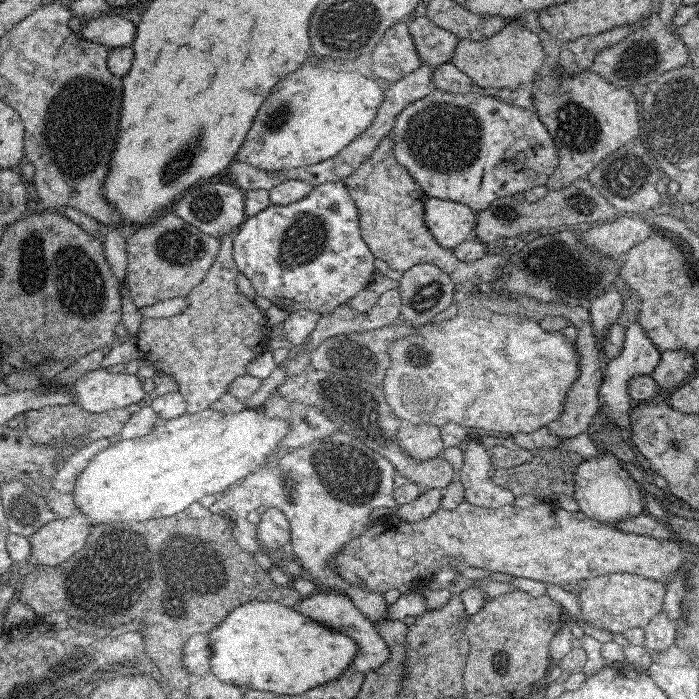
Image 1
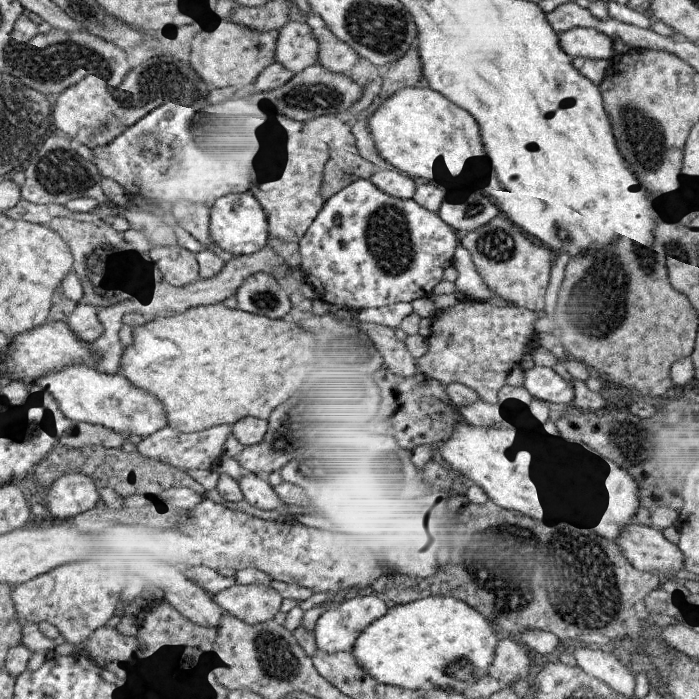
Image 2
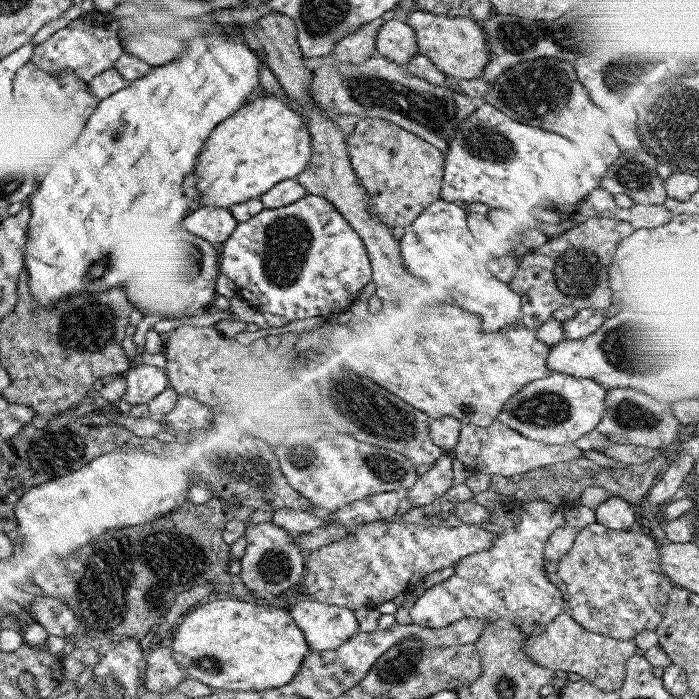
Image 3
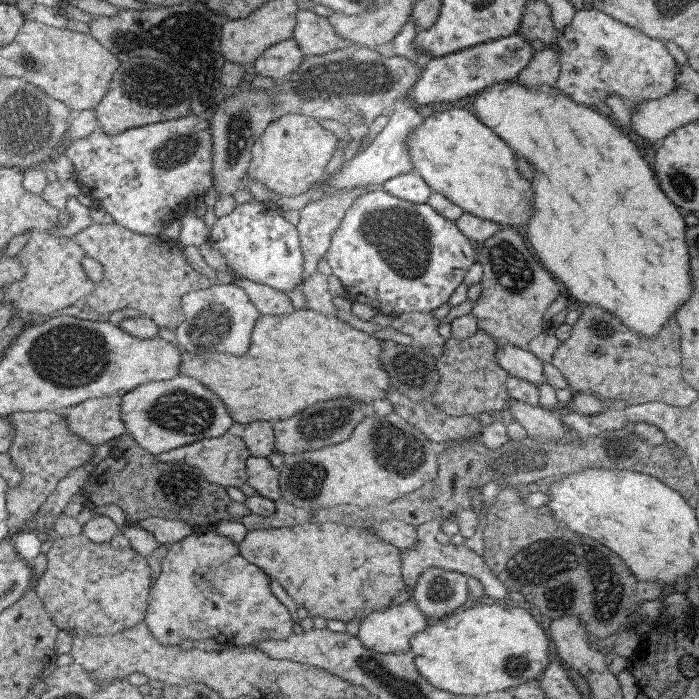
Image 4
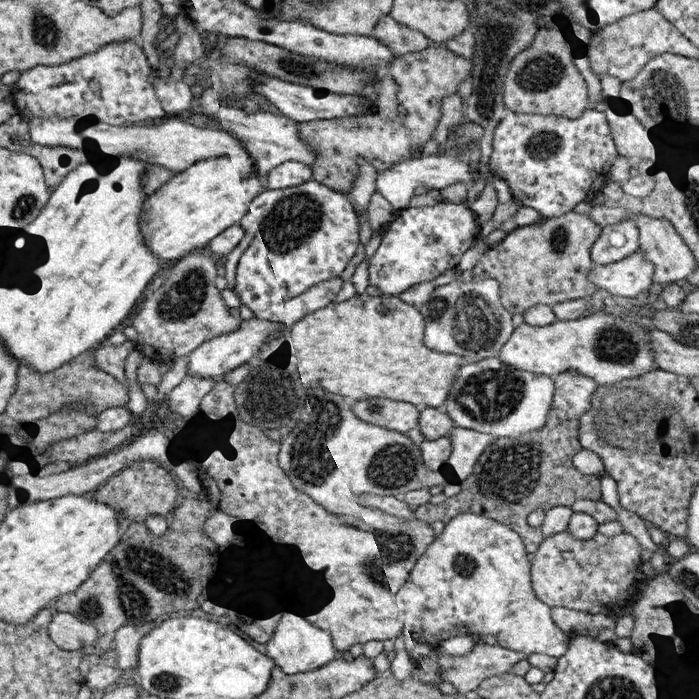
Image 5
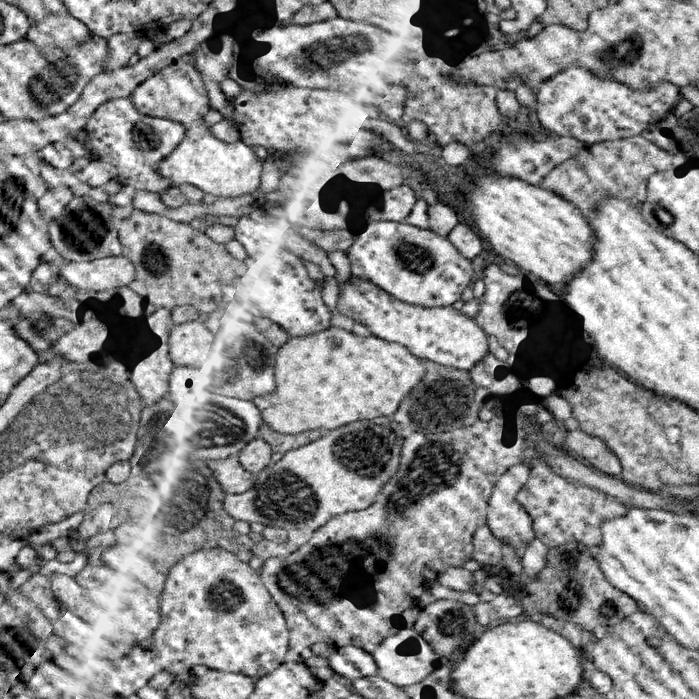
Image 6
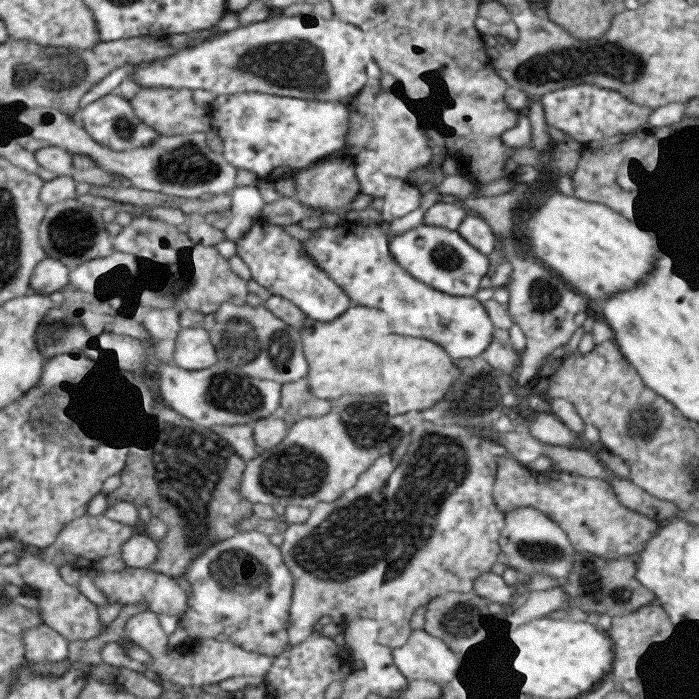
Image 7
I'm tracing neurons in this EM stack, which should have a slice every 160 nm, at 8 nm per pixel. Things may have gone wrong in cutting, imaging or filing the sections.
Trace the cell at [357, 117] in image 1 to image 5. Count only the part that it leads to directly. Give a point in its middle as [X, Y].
[198, 204]

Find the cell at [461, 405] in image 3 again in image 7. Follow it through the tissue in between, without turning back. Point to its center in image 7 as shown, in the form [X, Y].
[365, 349]

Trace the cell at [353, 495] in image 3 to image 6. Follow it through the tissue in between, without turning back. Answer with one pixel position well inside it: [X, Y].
[343, 472]

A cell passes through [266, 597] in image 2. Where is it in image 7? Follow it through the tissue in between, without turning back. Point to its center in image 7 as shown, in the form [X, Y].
[242, 589]

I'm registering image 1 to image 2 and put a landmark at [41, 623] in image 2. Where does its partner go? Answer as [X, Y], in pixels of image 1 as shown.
[641, 628]

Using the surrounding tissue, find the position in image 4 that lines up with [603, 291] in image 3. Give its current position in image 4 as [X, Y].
[101, 296]

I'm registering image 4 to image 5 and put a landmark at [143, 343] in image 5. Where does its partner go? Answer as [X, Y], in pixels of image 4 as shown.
[560, 329]

